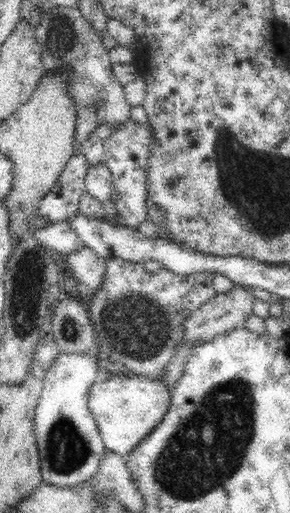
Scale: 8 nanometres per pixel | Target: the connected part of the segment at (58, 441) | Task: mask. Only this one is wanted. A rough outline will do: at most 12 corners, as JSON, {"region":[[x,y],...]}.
{"region":[[97,350],[61,353],[35,410],[41,478],[75,488],[107,451]]}

